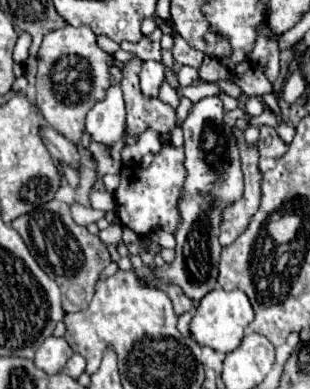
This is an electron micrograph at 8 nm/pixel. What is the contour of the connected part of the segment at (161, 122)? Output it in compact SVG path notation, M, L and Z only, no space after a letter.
M135 58L123 64L123 100L127 110L127 136L141 136L145 130L155 130L159 134L171 132L175 128L175 110L163 104L159 98L145 98L139 88L139 70L143 60Z

